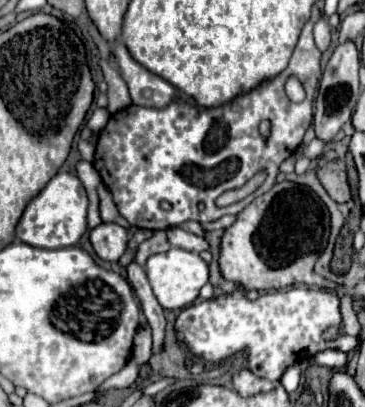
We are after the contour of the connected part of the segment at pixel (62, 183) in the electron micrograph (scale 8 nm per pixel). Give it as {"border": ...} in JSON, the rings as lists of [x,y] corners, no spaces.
{"border":[[[59,172],[27,204],[27,208],[21,216],[21,222],[17,226],[17,238],[21,242],[37,246],[37,248],[73,246],[79,242],[79,238],[87,230],[87,208],[89,208],[87,190],[83,190],[83,184],[79,182],[79,178],[69,172]]]}

